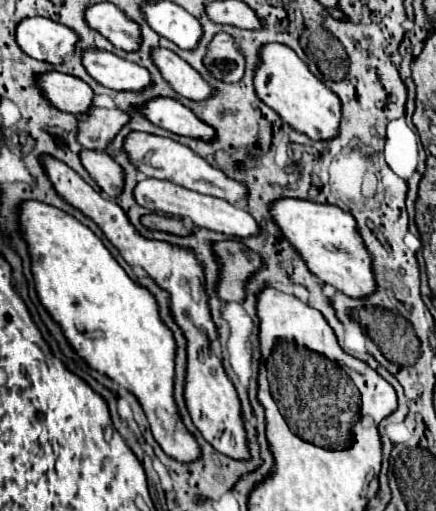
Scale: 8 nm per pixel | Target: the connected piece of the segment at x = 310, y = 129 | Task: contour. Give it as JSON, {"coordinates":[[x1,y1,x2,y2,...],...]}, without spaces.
{"coordinates":[[271,43,261,49,261,65,255,73,255,91,263,103,281,115,283,121,309,139,329,141,337,137,341,123,341,101,337,93,333,93,321,79,317,79,287,45]]}

